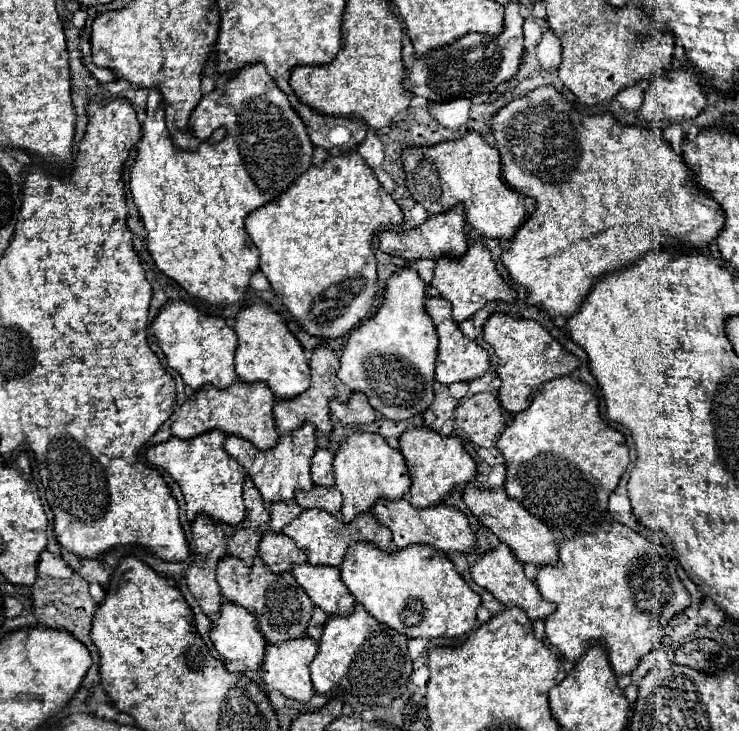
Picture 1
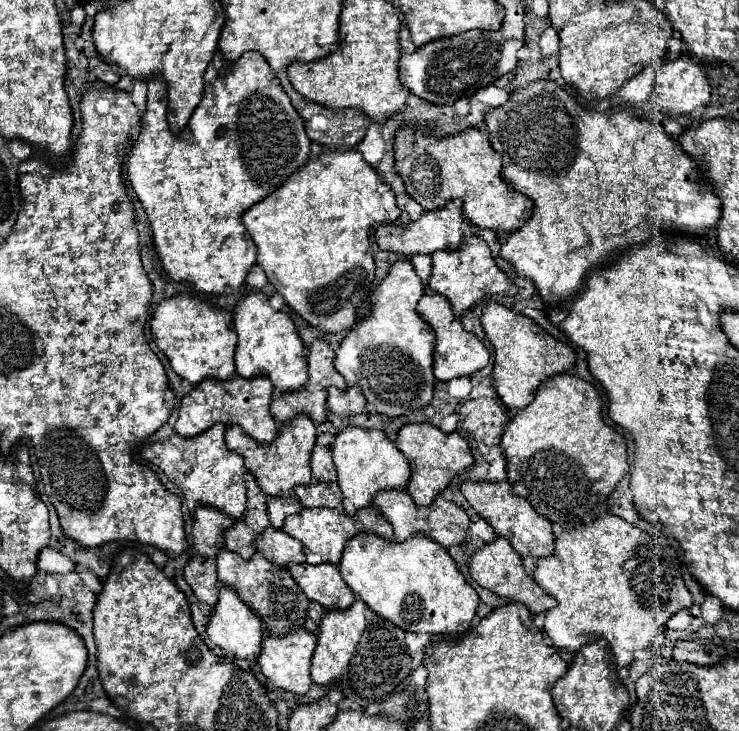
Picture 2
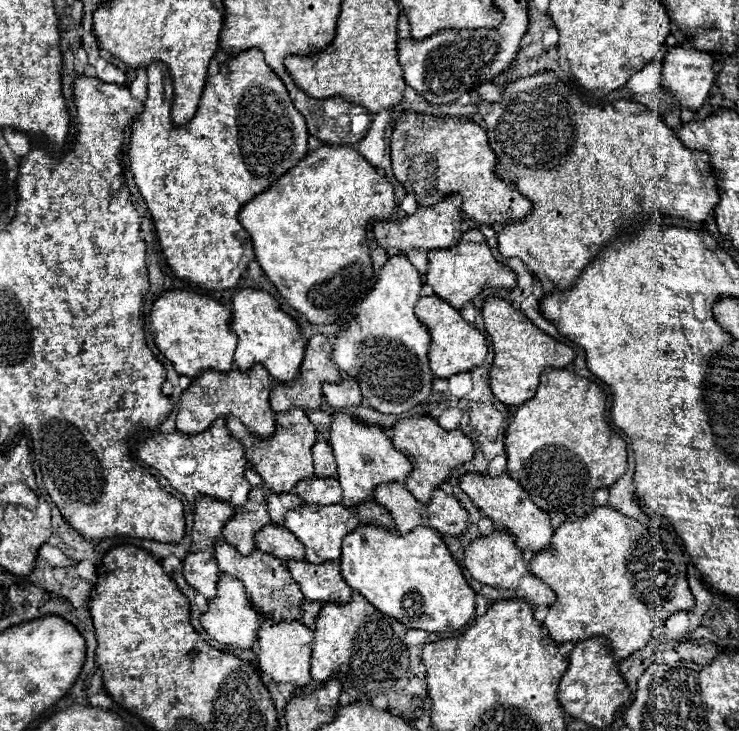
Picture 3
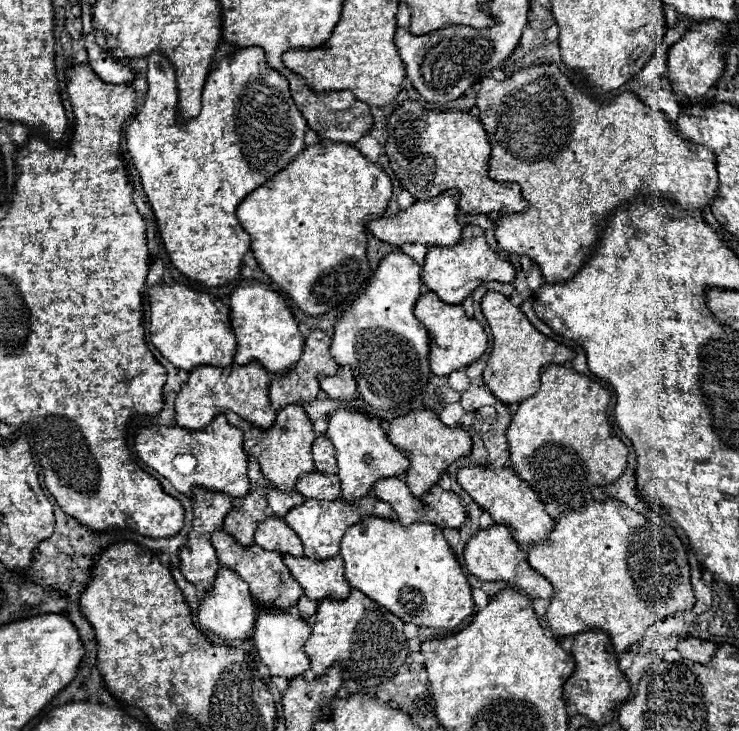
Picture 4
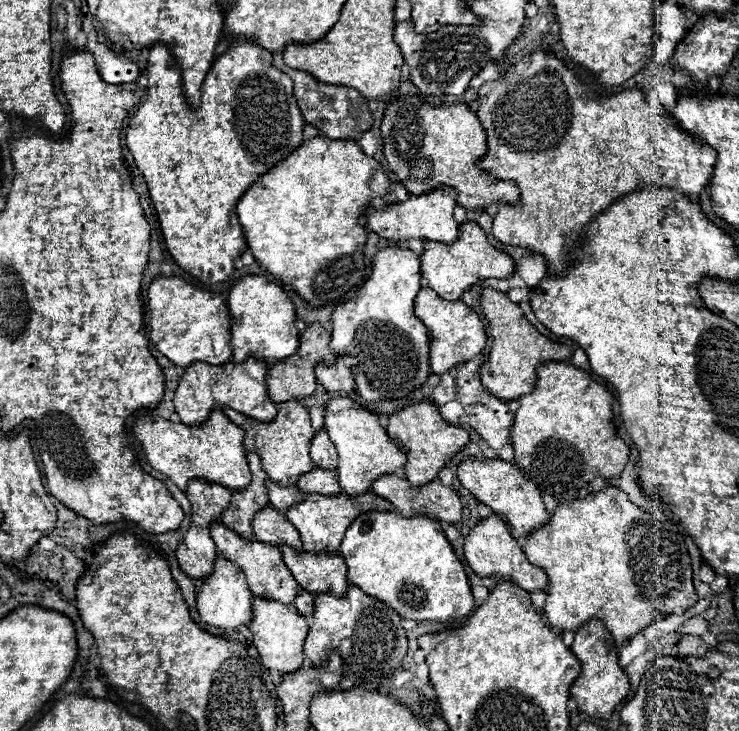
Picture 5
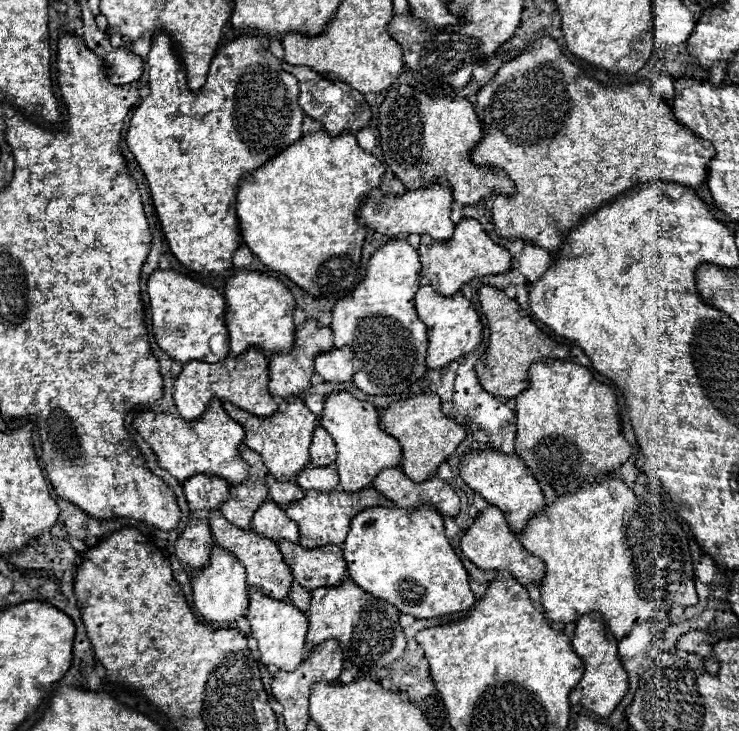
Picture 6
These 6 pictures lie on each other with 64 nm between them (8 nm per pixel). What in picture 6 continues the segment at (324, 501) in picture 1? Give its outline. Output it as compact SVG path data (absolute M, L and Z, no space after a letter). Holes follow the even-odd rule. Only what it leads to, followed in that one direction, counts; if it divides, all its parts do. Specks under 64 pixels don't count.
M308 466L300 474L296 474L296 484L306 490L334 490L338 486L338 472L332 466L314 468Z

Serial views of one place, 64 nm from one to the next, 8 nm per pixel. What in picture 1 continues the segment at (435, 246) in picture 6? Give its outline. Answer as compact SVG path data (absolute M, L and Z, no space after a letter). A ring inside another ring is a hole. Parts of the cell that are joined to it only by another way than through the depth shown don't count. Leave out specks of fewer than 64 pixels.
M470 242L468 250L460 258L438 258L434 266L434 278L430 282L432 288L440 292L442 298L452 302L452 316L456 322L464 322L474 312L484 308L488 302L502 300L502 302L514 302L516 290L512 290L504 278L498 274L492 256L482 242Z

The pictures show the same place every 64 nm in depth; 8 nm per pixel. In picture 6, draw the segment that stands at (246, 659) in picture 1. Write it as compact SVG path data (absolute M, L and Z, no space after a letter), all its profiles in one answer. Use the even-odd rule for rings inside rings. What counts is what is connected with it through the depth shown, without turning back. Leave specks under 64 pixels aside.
M214 546L210 554L208 566L196 570L190 574L190 584L192 584L192 594L194 594L194 604L198 612L212 622L224 622L224 624L234 624L238 616L246 614L248 608L248 596L246 596L246 570L240 564L240 560L230 552L222 550L222 546Z

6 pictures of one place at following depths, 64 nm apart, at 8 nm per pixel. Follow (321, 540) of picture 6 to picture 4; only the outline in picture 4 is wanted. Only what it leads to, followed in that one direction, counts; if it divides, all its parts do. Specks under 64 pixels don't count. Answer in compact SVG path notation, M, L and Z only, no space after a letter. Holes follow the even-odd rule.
M364 496L358 500L358 504L350 504L344 502L342 498L338 498L336 502L316 502L316 500L304 500L300 506L296 506L296 510L290 510L284 520L288 522L288 526L298 534L298 538L304 544L304 556L314 558L314 560L326 560L326 558L334 558L340 552L340 540L344 536L344 532L356 524L360 518L364 516L380 516L380 518L394 518L394 510L390 504L378 500L376 496Z

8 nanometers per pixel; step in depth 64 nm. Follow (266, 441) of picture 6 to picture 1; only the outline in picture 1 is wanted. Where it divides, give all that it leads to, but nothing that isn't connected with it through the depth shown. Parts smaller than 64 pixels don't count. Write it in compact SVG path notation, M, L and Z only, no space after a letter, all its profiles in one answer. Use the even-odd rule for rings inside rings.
M304 424L300 426L300 430L292 430L292 434L280 436L274 448L268 450L260 450L256 446L252 446L252 442L240 438L240 436L226 436L224 448L226 452L238 460L238 464L242 464L252 482L256 484L256 488L260 490L264 502L272 504L272 502L282 502L282 500L290 500L294 498L296 488L300 490L312 490L314 482L310 478L310 460L316 452L316 430L312 424Z

